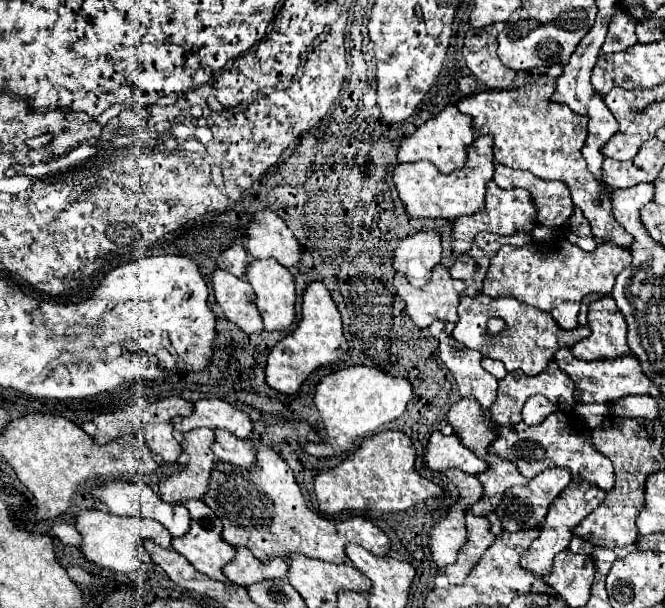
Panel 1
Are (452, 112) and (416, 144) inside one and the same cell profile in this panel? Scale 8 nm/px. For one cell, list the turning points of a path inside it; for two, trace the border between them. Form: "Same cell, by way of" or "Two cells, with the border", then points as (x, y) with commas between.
Same cell, by way of (442, 137)

